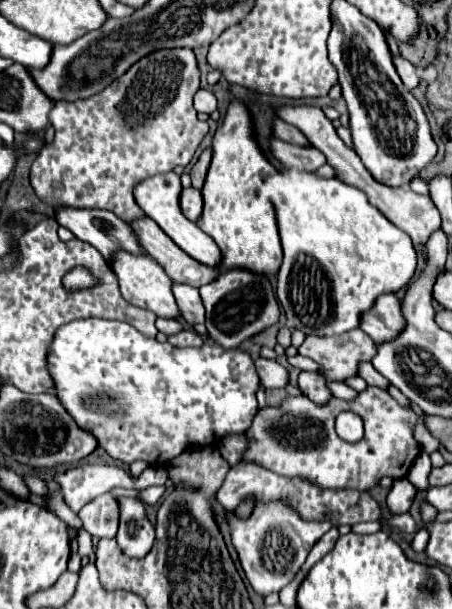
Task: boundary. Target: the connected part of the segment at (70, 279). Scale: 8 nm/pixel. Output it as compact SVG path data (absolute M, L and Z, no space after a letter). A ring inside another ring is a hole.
M77 268L77 270L71 270L63 276L63 286L65 290L73 292L73 290L83 290L83 288L93 288L97 286L99 280L85 268Z

